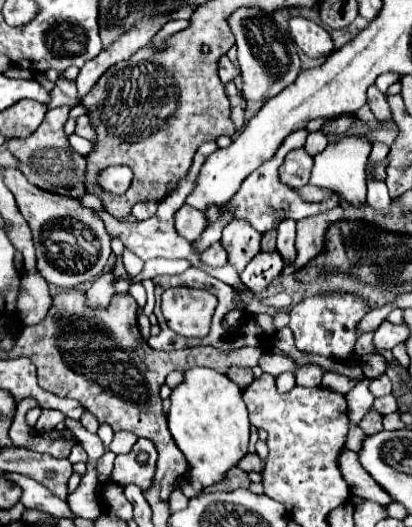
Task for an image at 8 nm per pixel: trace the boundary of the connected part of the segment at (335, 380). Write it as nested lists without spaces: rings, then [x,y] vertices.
[[[325,372],[322,377],[321,386],[345,395],[358,381],[358,379],[350,379],[337,373]]]

